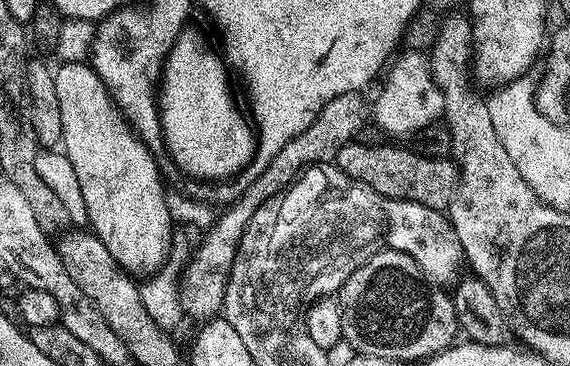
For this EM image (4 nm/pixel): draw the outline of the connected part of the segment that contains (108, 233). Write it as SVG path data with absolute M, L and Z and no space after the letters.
M61 62L58 67L53 70L53 79L55 96L59 100L59 117L63 119L61 146L75 168L76 179L79 180L87 216L90 217L88 229L97 233L94 234L96 241L101 242L107 252L111 252L122 270L156 272L170 257L169 237L175 229L165 199L167 186L166 183L161 183L161 174L157 171L158 159L141 143L124 114L113 103L113 98L107 92L103 80L99 80L99 76L93 71L92 65L85 62Z

